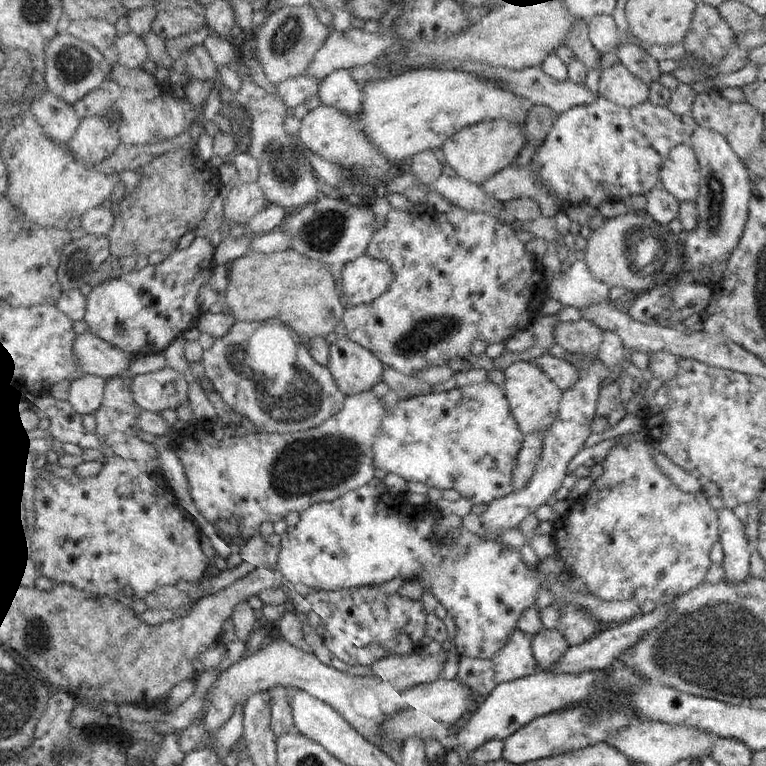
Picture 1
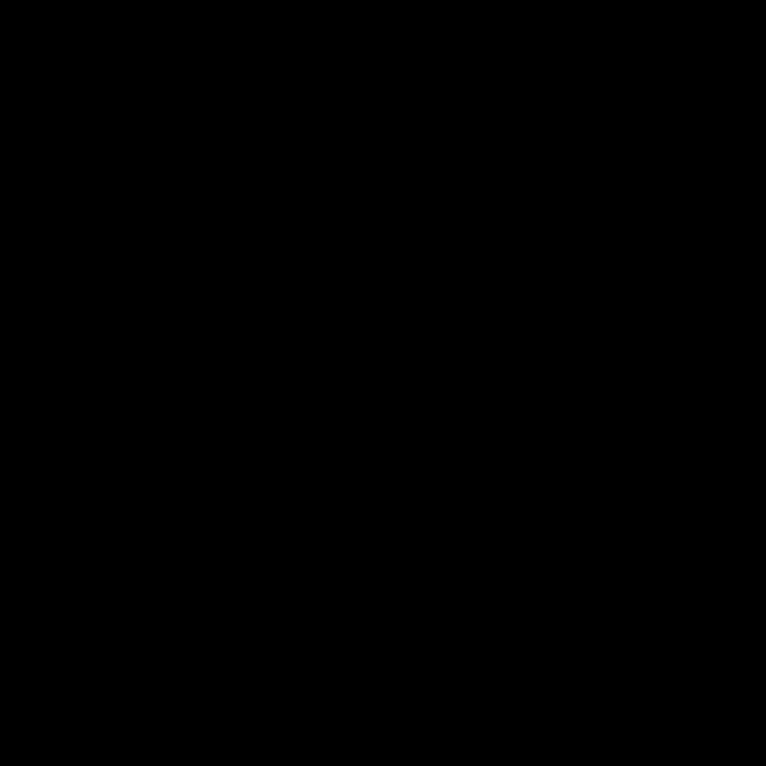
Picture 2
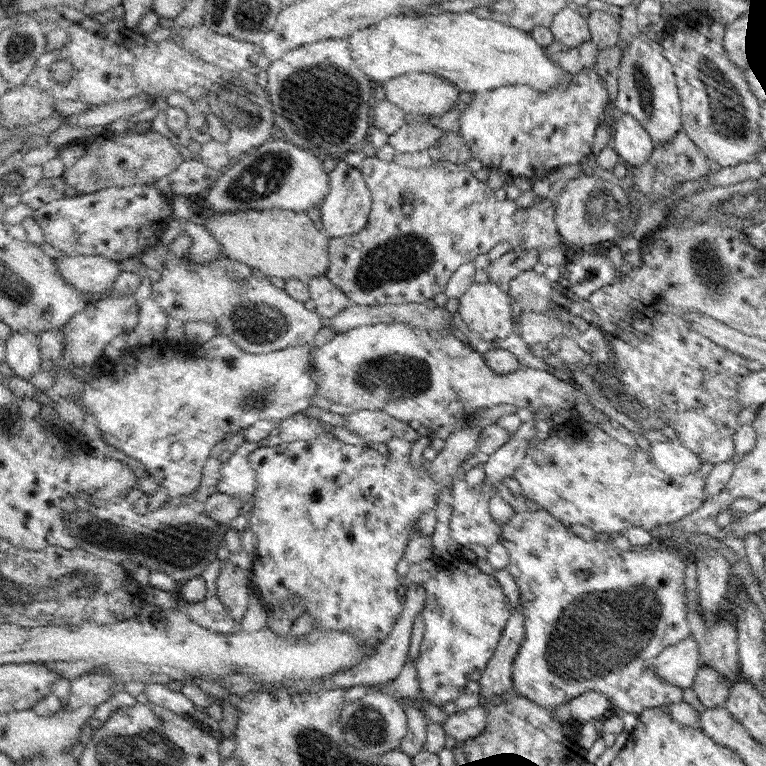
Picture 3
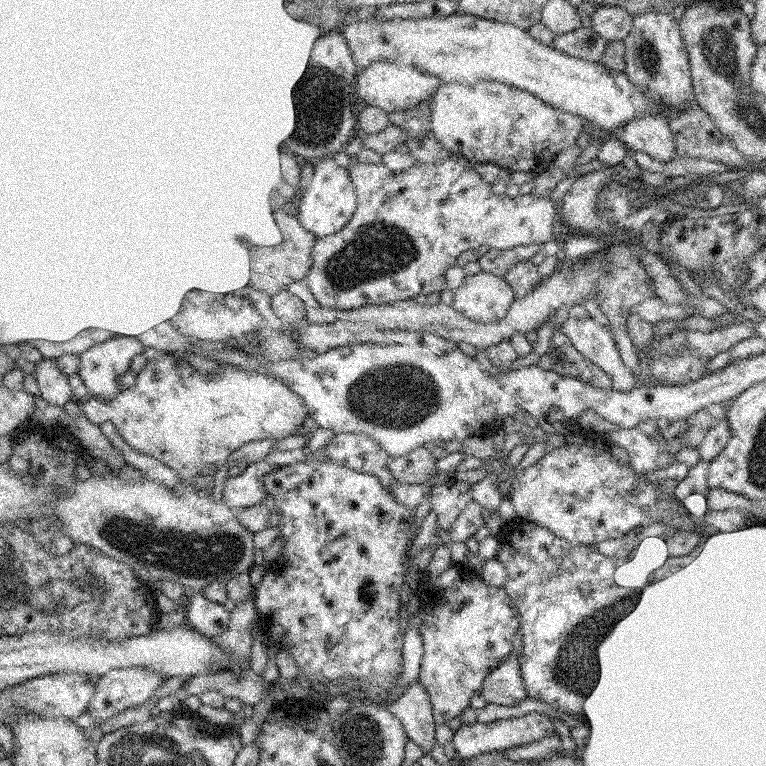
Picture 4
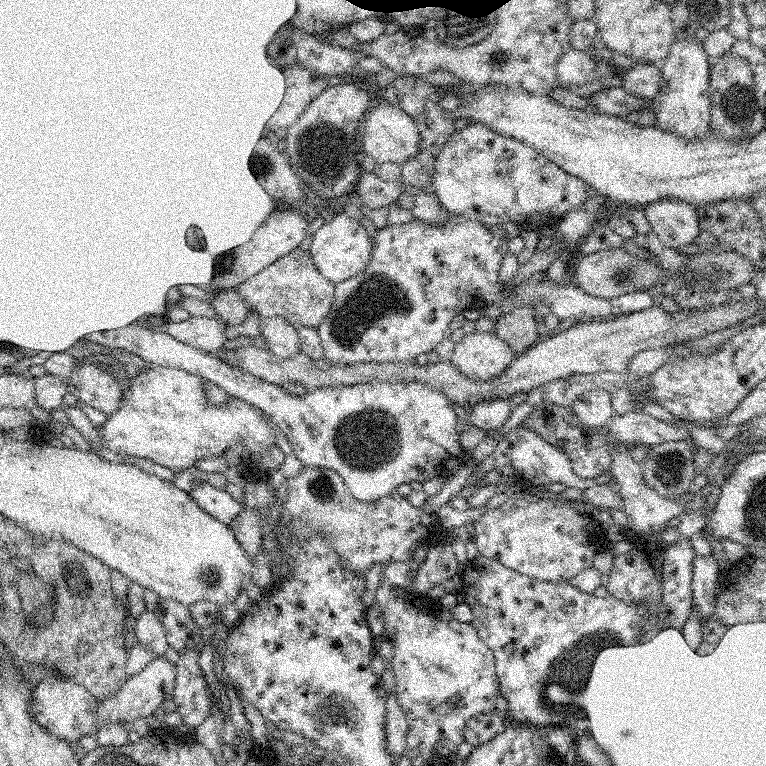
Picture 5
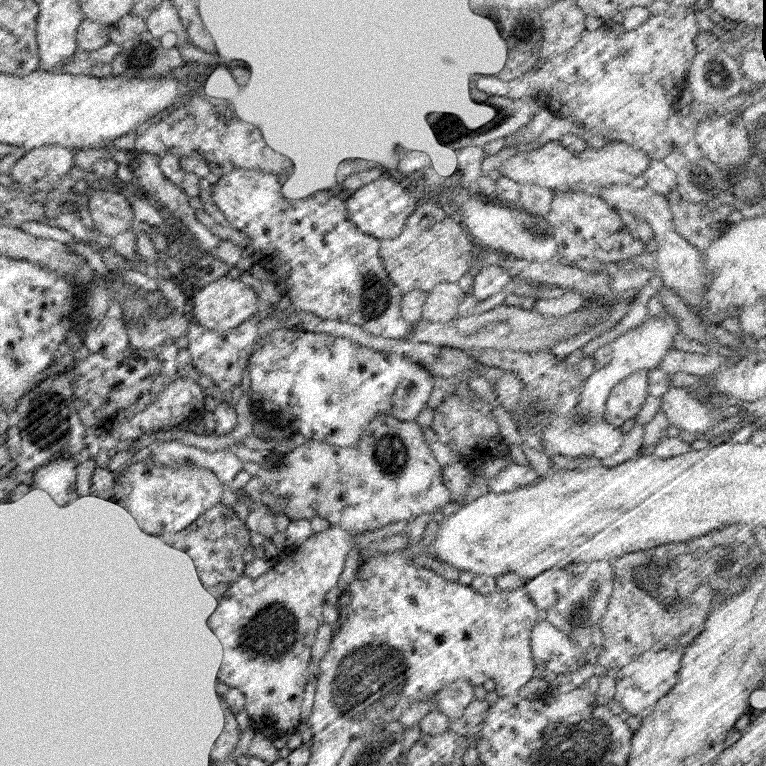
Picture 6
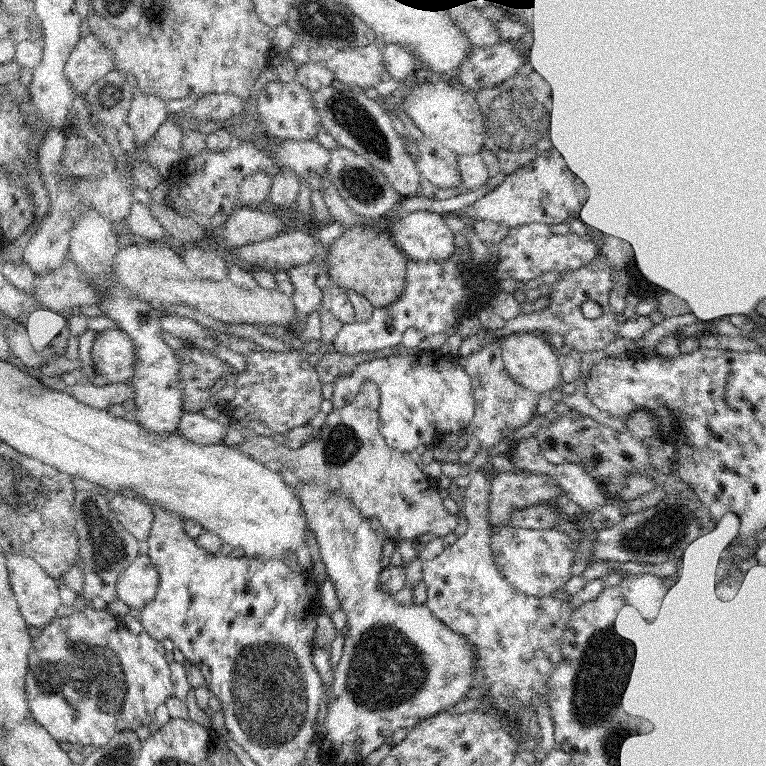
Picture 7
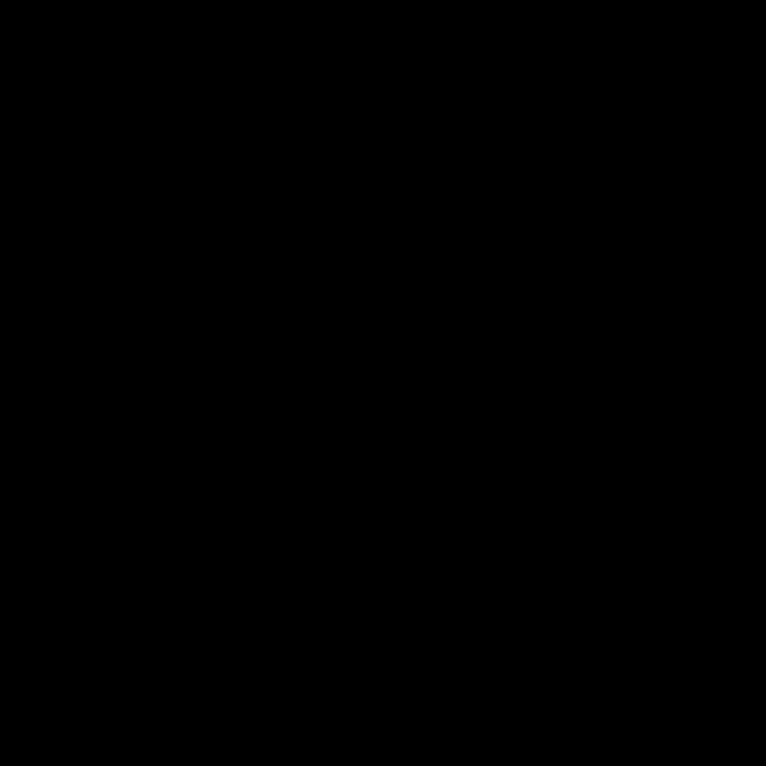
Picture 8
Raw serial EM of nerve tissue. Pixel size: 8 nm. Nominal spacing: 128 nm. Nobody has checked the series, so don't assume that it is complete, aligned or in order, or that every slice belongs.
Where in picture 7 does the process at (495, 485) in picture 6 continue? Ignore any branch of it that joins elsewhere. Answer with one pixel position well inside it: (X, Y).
(201, 431)

